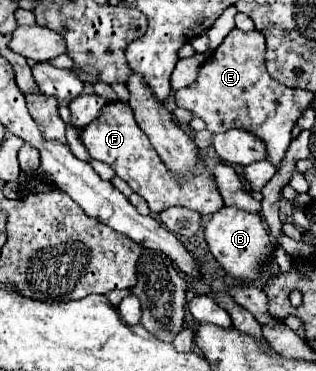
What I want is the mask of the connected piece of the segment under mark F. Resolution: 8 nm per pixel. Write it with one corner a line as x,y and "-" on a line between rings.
124,102
106,104
102,108
102,114
92,122
92,126
86,126
80,130
80,138
94,160
110,164
116,170
116,174
124,182
128,182
136,194
140,194
146,200
150,212
158,214
172,206
184,206
206,216
206,214
214,214
218,208
224,206
222,196
216,188
216,182
204,158
198,156
198,166
194,166
194,174
190,174
190,182
178,182
178,178
170,174
166,164
152,148
148,136
138,128
130,106

